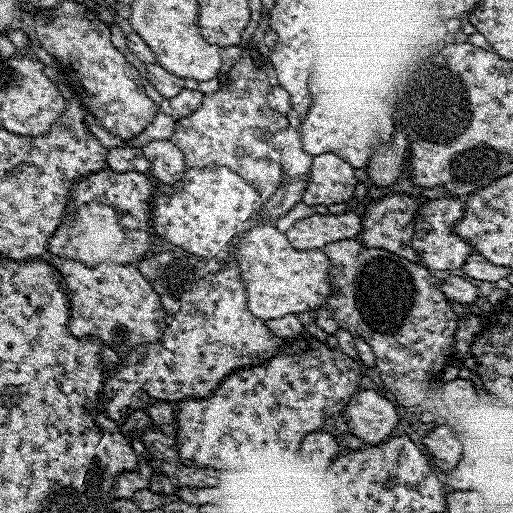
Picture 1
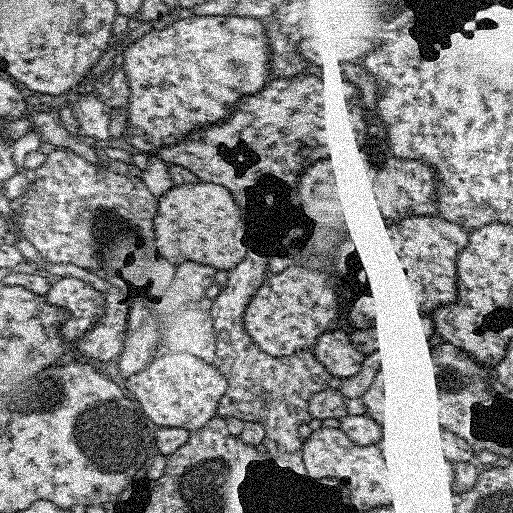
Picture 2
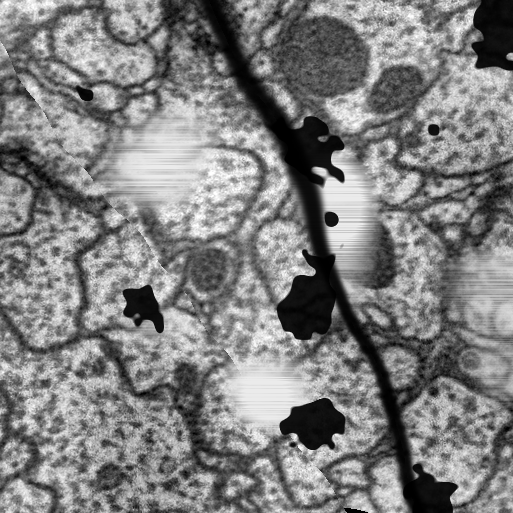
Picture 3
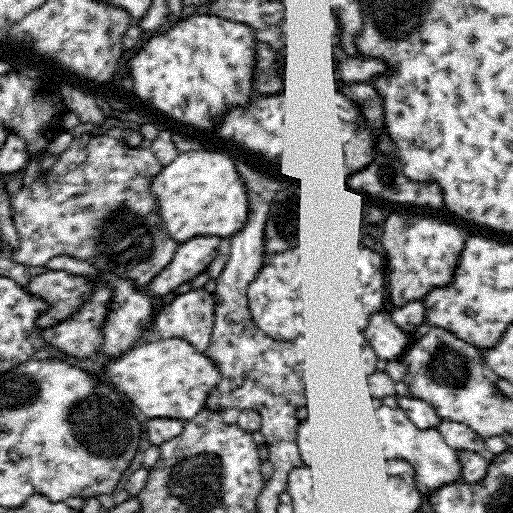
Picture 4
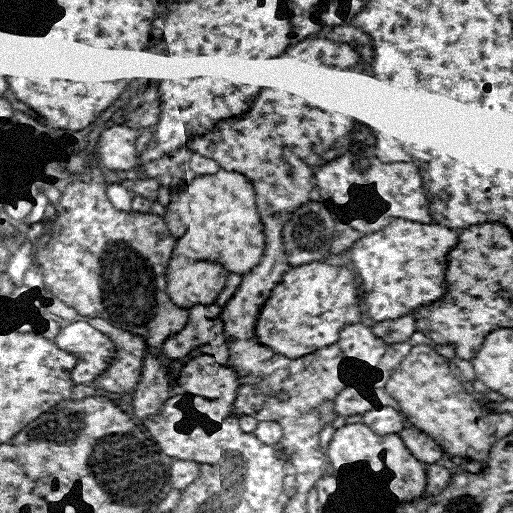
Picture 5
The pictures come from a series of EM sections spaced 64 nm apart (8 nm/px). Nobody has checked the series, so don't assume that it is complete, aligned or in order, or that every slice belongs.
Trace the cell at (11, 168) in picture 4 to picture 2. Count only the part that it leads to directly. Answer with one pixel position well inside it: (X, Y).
(0, 167)

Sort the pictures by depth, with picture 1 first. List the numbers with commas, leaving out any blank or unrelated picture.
1, 3, 5, 2, 4

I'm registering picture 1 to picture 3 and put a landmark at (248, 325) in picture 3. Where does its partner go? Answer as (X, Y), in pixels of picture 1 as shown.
(218, 313)

